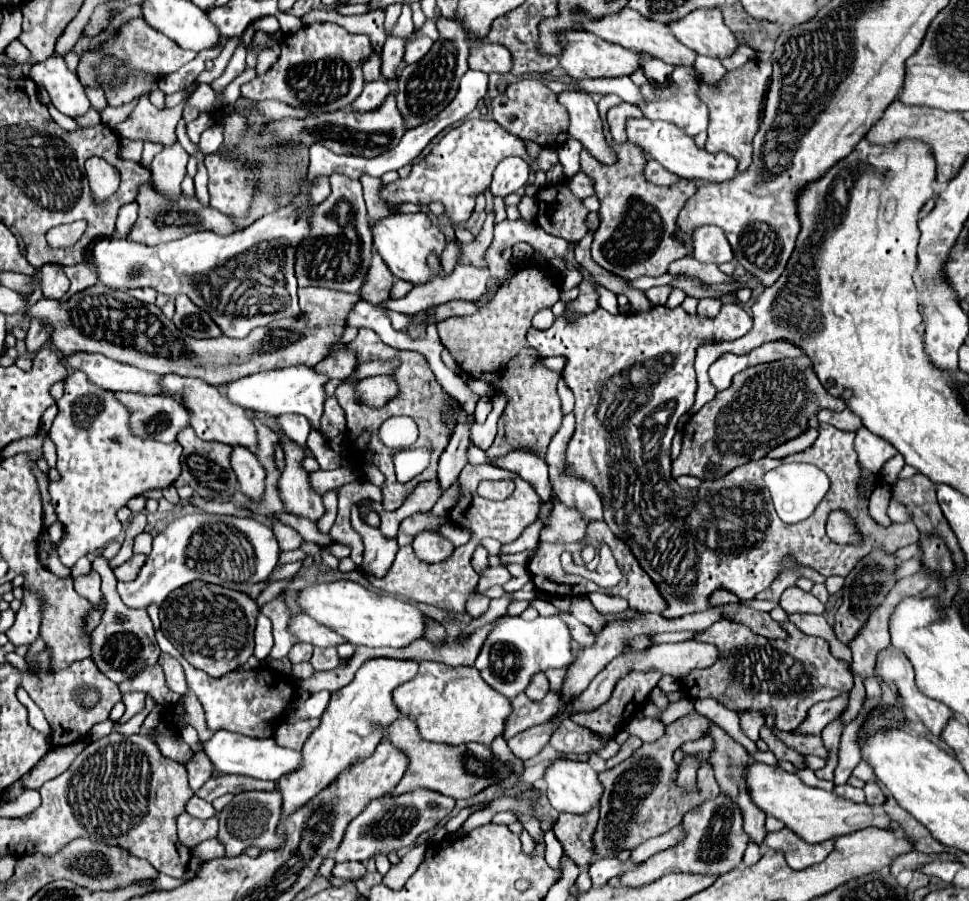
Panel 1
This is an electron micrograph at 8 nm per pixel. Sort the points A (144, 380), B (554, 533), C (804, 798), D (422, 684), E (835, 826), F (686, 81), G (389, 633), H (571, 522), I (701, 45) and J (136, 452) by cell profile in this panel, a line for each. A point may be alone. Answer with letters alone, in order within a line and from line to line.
A
B H
C E
D
F
G
I
J

